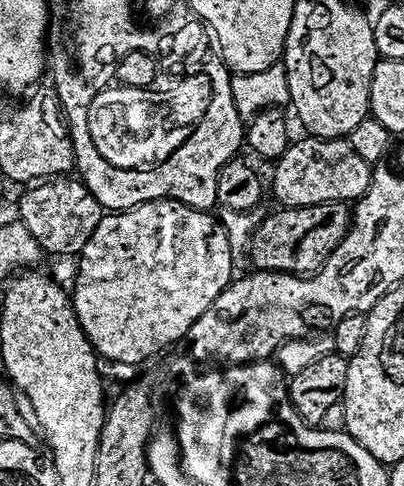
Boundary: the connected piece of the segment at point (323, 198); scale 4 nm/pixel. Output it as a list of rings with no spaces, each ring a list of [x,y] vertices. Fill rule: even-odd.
[[[304,136],[301,142],[293,141],[286,149],[284,149],[284,155],[281,158],[275,159],[274,165],[276,166],[272,170],[272,186],[270,182],[270,190],[276,193],[276,198],[288,208],[295,208],[297,206],[317,206],[323,202],[339,202],[341,200],[359,200],[361,196],[368,191],[368,185],[372,182],[372,176],[374,173],[373,167],[366,161],[362,160],[362,156],[358,156],[358,152],[353,148],[351,141],[344,138],[317,138],[315,136]]]

